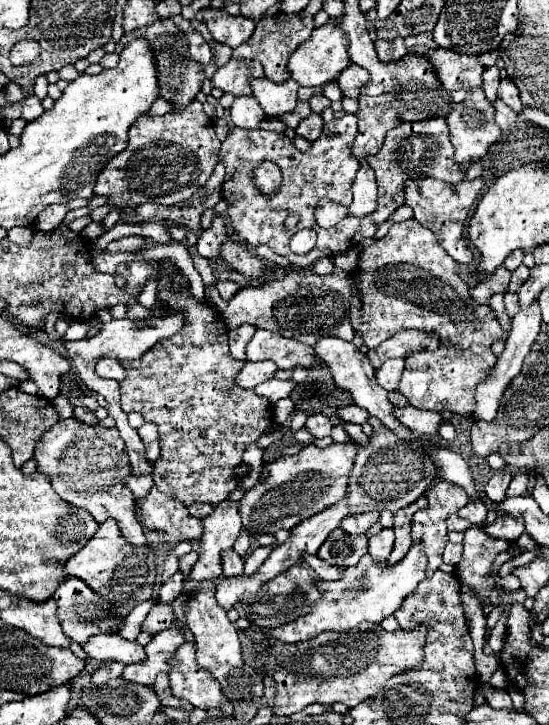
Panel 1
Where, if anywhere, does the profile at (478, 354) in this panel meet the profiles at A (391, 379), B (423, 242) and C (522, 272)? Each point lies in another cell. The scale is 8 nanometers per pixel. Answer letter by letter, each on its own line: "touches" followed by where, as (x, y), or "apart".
A: touches (401, 374)
B: touches (466, 348)
C: apart

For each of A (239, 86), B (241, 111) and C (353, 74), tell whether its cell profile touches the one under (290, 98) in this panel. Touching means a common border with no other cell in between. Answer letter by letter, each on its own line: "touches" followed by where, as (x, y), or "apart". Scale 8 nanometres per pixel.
A: touches (251, 86)
B: touches (259, 105)
C: apart

